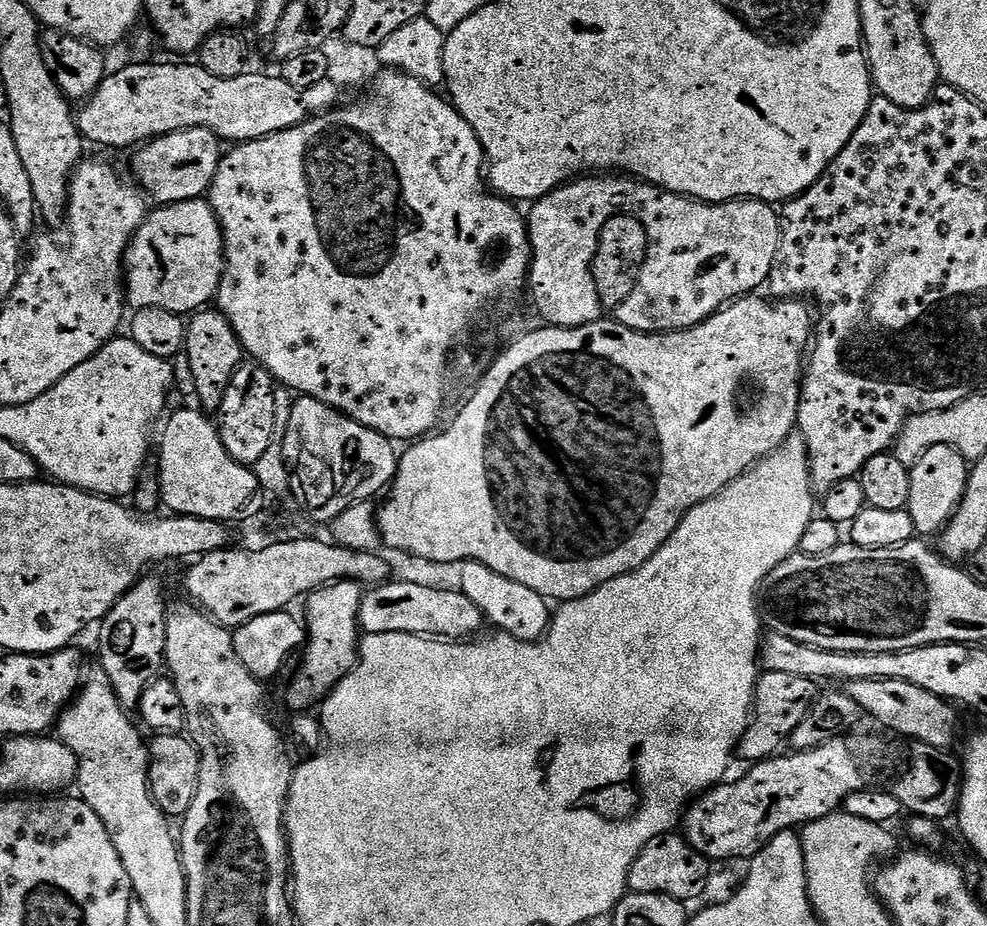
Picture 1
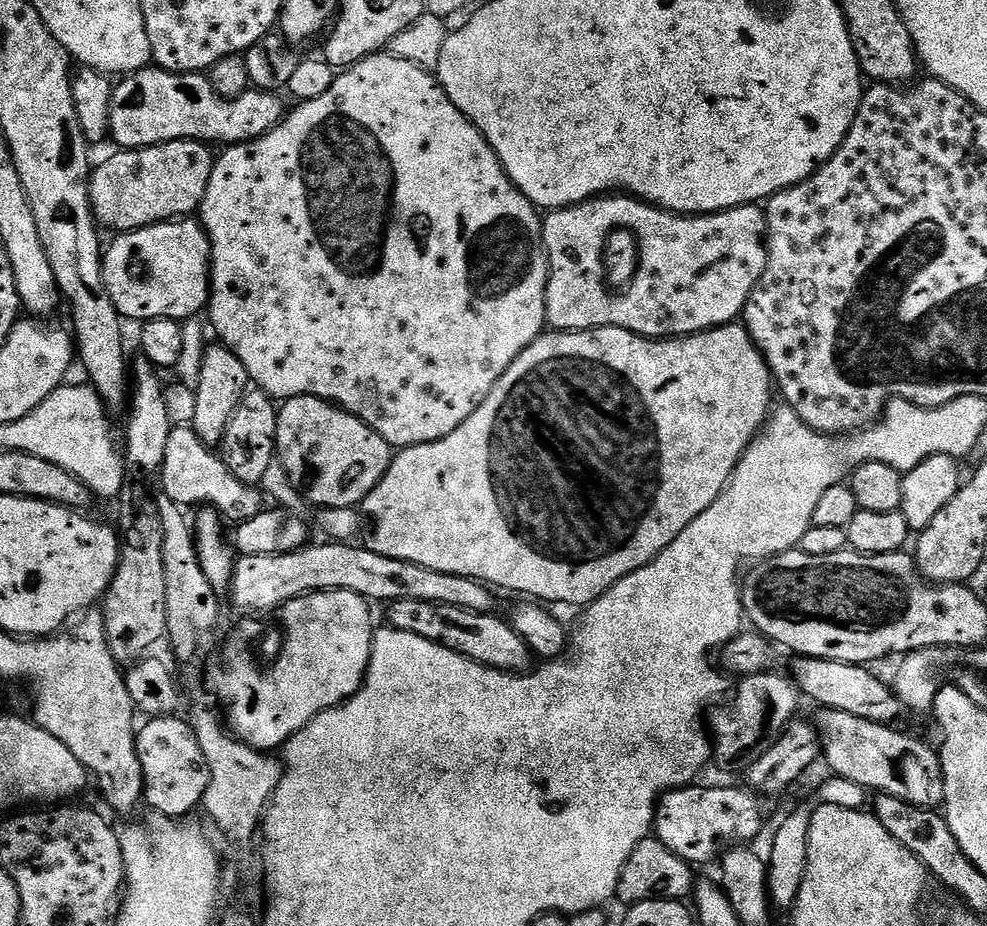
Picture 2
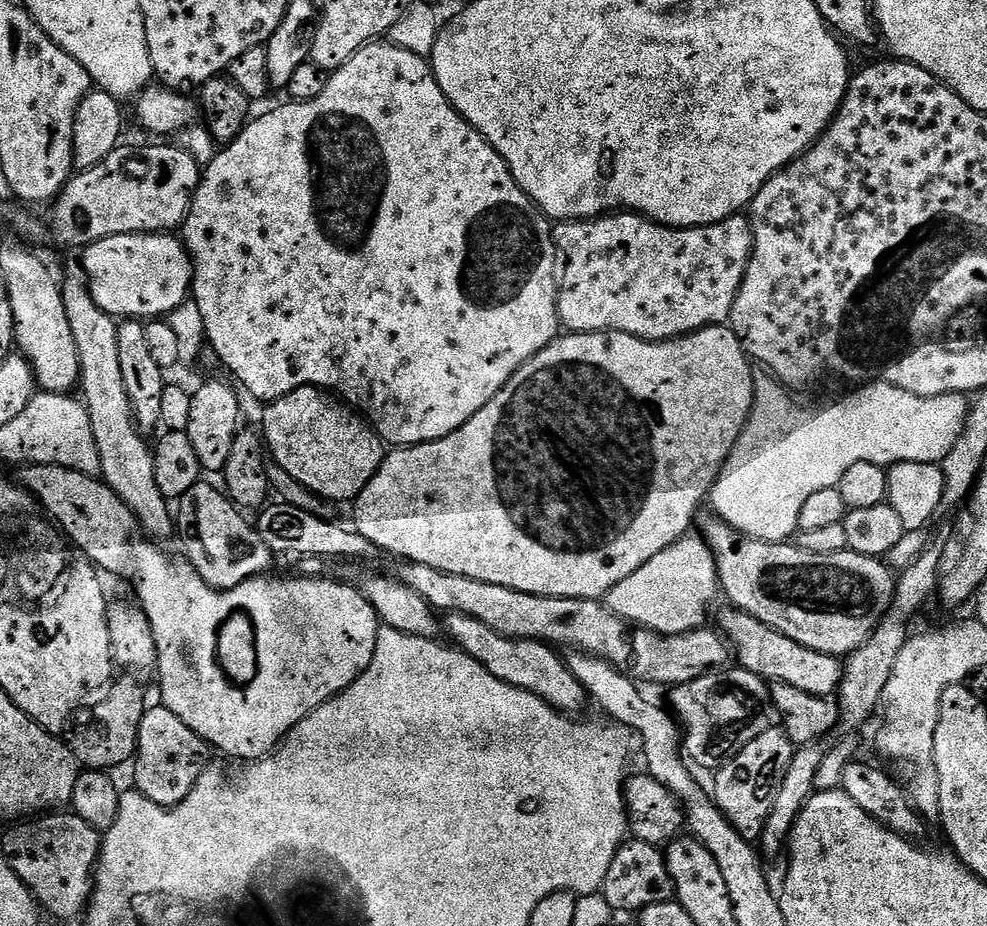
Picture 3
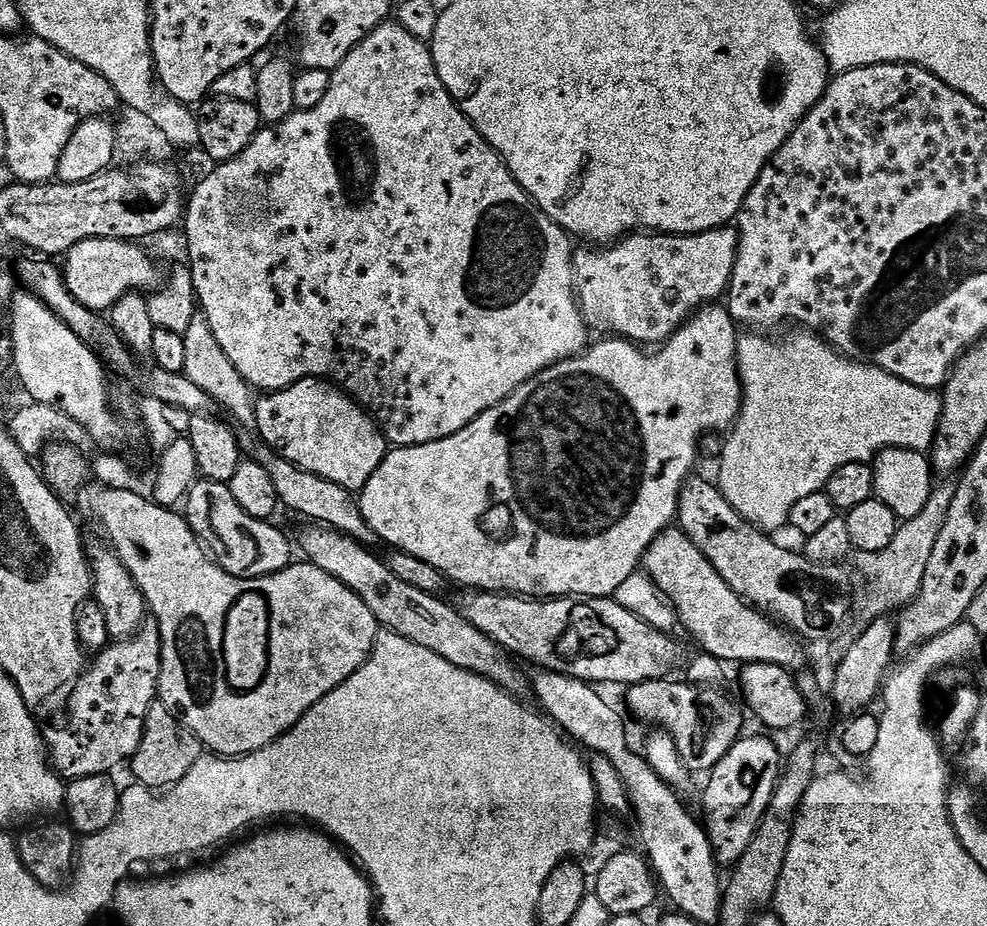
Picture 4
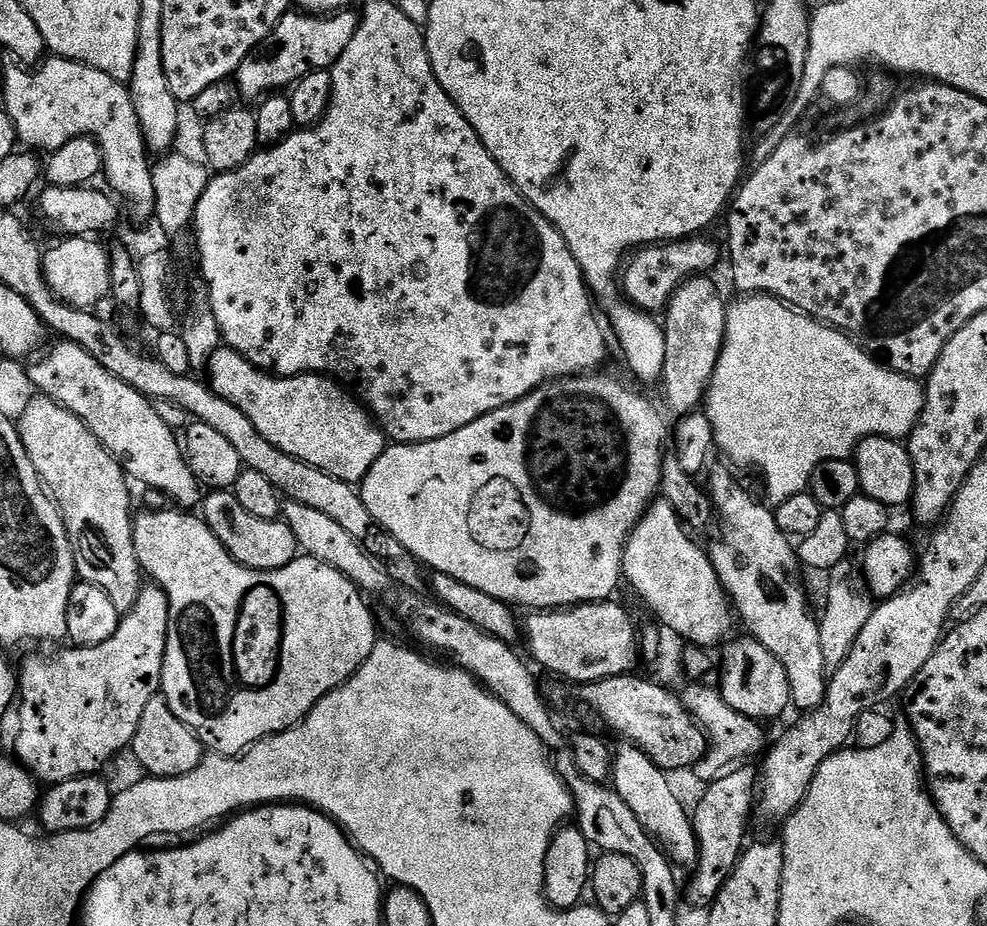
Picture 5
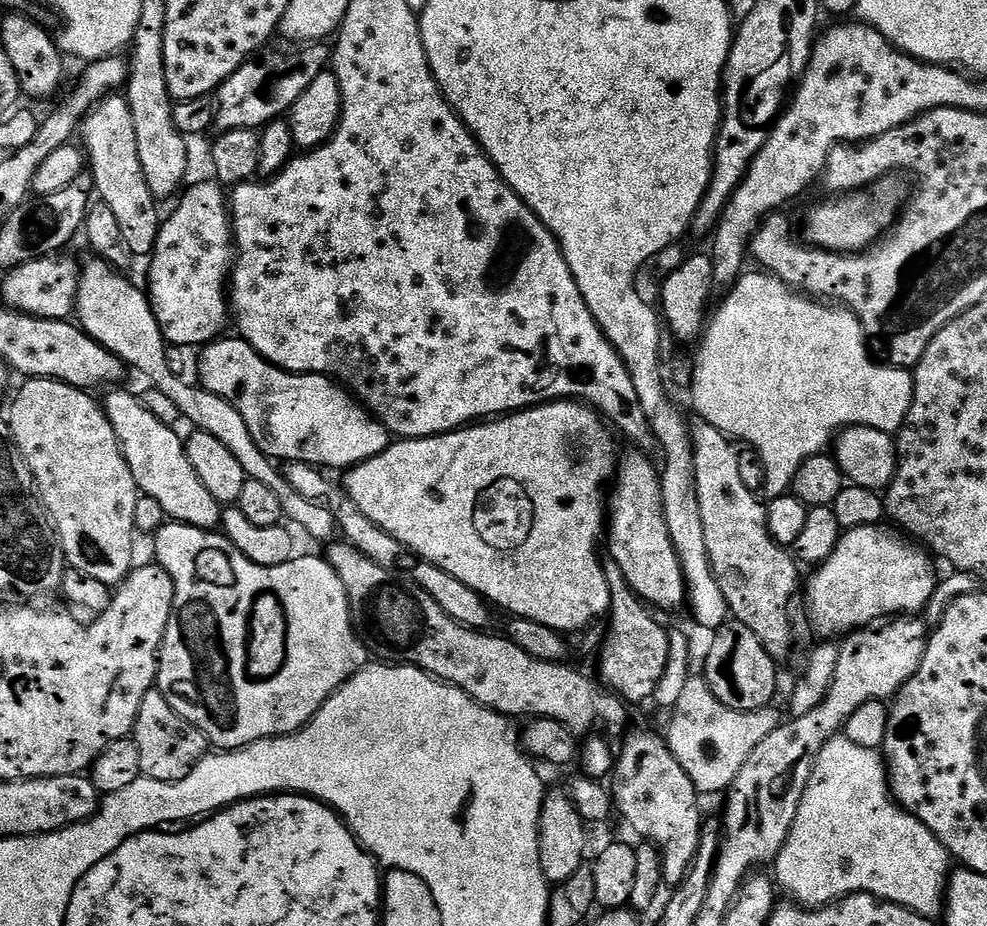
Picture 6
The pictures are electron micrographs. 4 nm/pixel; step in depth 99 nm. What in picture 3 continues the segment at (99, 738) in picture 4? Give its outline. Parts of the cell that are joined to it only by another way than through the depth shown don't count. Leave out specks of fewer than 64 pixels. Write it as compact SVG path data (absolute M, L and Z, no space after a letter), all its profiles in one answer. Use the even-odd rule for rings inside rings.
M117 679L107 689L108 697L97 706L96 721L93 722L92 729L82 733L80 740L71 741L71 750L75 753L76 761L81 769L113 770L112 768L126 763L127 760L129 763L135 757L138 726L144 717L146 701L144 701L144 688L136 681L139 679L128 679L132 680L118 681Z

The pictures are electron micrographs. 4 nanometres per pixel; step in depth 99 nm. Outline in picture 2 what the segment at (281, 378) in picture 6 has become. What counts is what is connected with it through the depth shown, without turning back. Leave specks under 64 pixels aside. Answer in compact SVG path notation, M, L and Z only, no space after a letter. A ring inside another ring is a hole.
M295 396L283 401L276 414L276 455L288 480L316 508L356 508L378 486L392 464L394 449L366 422L331 400Z

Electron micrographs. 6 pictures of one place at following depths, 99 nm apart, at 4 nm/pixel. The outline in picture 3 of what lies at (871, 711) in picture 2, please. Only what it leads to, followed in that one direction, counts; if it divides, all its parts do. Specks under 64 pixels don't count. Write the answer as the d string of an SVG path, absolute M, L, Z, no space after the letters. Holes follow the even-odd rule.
M728 606L725 609L720 616L718 628L734 649L735 659L736 656L740 659L737 660L739 667L758 674L772 684L794 686L811 696L828 698L839 689L844 670L837 657L815 652L806 646L798 646L794 638L786 638L786 634L758 622L758 618L741 612L738 608Z

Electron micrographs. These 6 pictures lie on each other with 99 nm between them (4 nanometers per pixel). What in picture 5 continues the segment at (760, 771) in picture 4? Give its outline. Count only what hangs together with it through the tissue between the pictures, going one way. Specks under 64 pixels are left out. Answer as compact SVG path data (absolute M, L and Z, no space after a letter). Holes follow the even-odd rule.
M736 766L724 772L704 788L704 797L691 813L692 829L700 847L692 881L686 884L686 900L701 910L707 909L718 898L722 886L730 878L734 866L743 854L748 836L748 819L758 804L758 772L746 766Z

